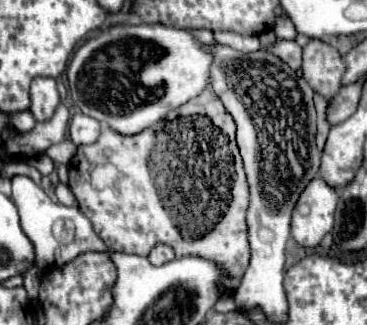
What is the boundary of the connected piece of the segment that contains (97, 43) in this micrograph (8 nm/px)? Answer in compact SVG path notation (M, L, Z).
M131 25L131 27L111 27L99 37L87 41L71 59L67 77L69 91L75 107L101 121L107 123L113 131L121 135L137 135L143 129L161 121L169 111L179 109L183 103L199 95L209 85L209 65L211 55L205 47L191 37L187 29L175 29L165 25Z

